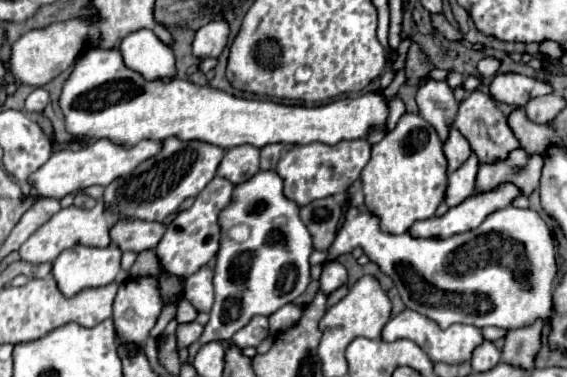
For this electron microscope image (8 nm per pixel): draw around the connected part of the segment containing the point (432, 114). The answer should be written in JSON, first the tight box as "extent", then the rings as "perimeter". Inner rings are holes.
{"extent":[417,80,459,142],"perimeter":[[[429,80],[417,92],[419,114],[437,130],[441,142],[447,142],[453,118],[457,116],[459,102],[453,96],[453,90],[447,82]]]}

